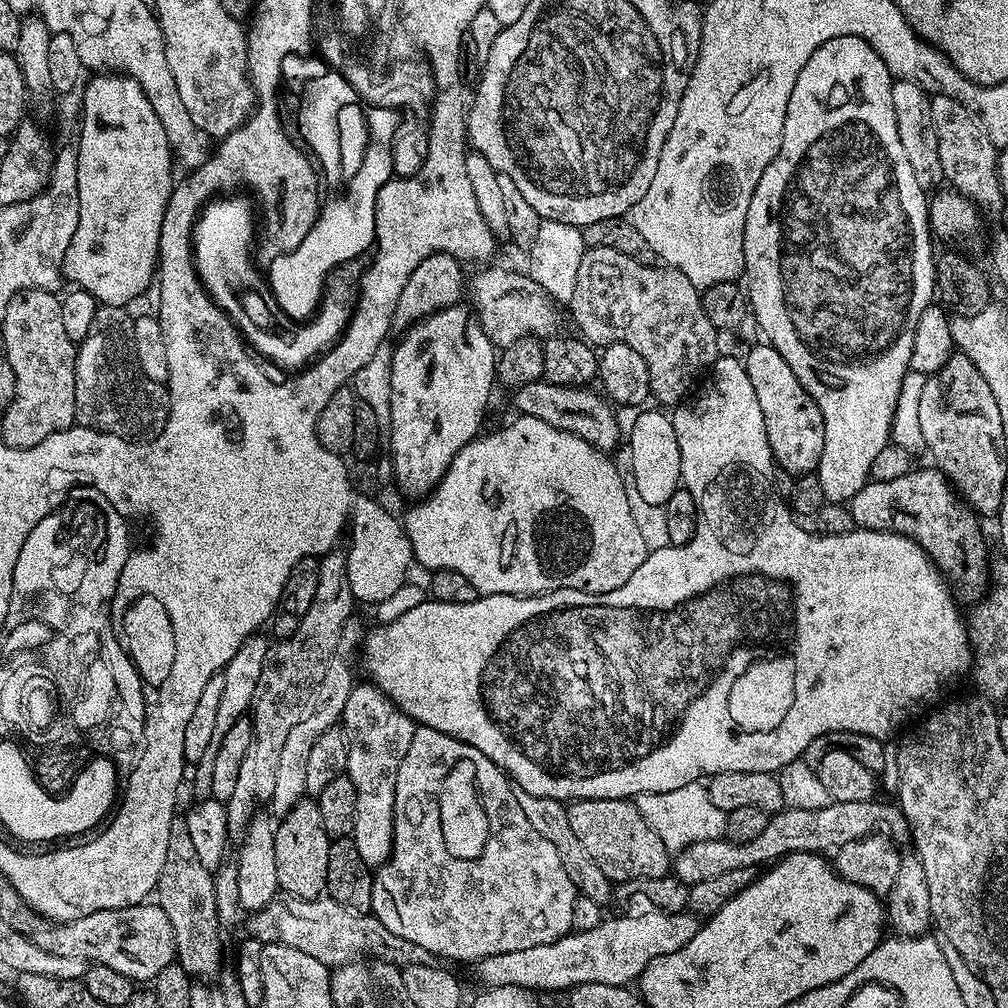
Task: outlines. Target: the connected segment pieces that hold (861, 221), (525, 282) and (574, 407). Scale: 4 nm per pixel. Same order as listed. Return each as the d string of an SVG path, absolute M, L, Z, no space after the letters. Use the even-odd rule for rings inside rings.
M830 36L828 41L824 44L820 44L818 50L814 50L814 54L810 54L810 62L806 62L806 66L802 66L802 74L798 74L798 82L794 82L794 90L790 90L790 102L786 102L786 122L782 130L782 146L778 150L774 162L770 162L770 166L766 166L766 171L762 173L762 178L758 178L758 186L754 186L754 198L750 198L750 210L746 210L743 275L746 277L746 280L748 276L746 291L748 294L750 312L757 316L758 326L760 327L763 339L771 344L774 350L778 350L778 354L782 354L782 358L786 358L786 366L790 366L790 370L794 370L794 378L798 378L798 382L802 382L806 394L810 394L810 398L814 398L818 410L822 410L822 418L824 419L824 445L822 446L820 464L816 467L814 474L822 482L822 494L824 495L825 501L830 504L848 504L852 501L854 494L858 494L858 490L862 490L862 486L868 483L870 479L870 465L874 463L875 456L890 443L892 438L892 423L894 422L894 410L898 406L898 396L902 390L902 382L904 381L904 376L912 367L912 351L916 345L918 322L937 295L937 253L935 251L932 252L934 237L932 235L932 227L928 224L930 196L929 193L918 184L917 179L914 178L914 169L910 166L910 158L906 158L906 150L902 150L902 142L898 138L898 122L894 118L894 102L892 101L893 83L894 77L892 73L889 72L886 62L882 62L880 55L868 45L867 39L859 36Z
M484 266L476 277L470 280L470 296L472 292L471 307L476 313L477 320L480 321L482 330L486 334L486 338L490 338L490 342L496 345L497 349L503 350L509 348L514 342L518 342L524 336L535 336L537 338L551 338L557 335L560 324L560 316L558 305L552 297L546 294L546 290L542 290L542 286L538 286L538 282L534 282L532 277L523 271L515 272L512 268L488 268L492 266Z
M538 379L526 386L515 389L516 412L521 416L533 416L563 432L574 434L590 442L601 452L608 454L616 443L621 443L622 433L616 421L613 405L599 391L591 392L588 386L567 388L552 384L549 380Z

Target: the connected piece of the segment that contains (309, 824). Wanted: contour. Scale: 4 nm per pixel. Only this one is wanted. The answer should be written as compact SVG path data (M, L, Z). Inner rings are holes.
M315 799L299 800L285 816L279 817L274 832L275 861L277 863L279 891L299 900L314 900L327 889L326 862L330 858L330 838L322 826L322 810Z

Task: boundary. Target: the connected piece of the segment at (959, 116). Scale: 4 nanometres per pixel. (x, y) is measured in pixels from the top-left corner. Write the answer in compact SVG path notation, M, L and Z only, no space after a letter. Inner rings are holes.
M932 96L934 134L938 134L938 158L942 162L944 179L955 191L971 200L977 209L996 212L1003 206L1006 193L1000 185L996 169L998 150L986 138L986 130L954 98Z

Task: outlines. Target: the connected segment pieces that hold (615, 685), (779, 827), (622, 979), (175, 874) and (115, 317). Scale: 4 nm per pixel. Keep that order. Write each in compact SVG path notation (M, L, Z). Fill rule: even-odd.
M717 356L707 373L706 379L699 385L699 388L700 393L696 397L693 395L687 402L673 407L670 412L674 434L678 434L678 450L682 454L680 478L683 487L687 488L688 493L694 498L698 510L698 526L694 538L690 538L690 542L686 542L682 546L669 546L662 550L649 552L648 557L642 562L642 566L638 566L638 570L634 570L634 574L630 574L630 582L626 582L618 590L610 590L609 592L583 592L582 590L566 590L563 588L562 590L545 592L538 596L511 596L510 594L486 596L480 594L477 595L474 602L466 602L465 604L451 604L450 602L438 602L431 598L425 599L423 604L414 606L414 610L402 614L402 618L398 618L389 624L380 624L376 626L373 632L371 629L365 635L362 657L364 656L364 668L368 671L369 677L367 676L367 679L380 691L386 693L410 719L416 721L417 725L433 728L442 734L453 736L470 746L474 746L474 750L482 750L482 754L486 754L486 758L490 758L490 762L498 765L516 788L526 790L526 794L534 794L538 798L554 798L561 802L626 800L643 792L678 790L678 786L695 784L726 770L776 774L790 762L801 759L804 751L810 746L810 742L814 742L814 738L829 736L832 732L853 732L888 742L891 741L891 736L899 728L905 727L904 729L907 729L913 723L911 720L915 716L917 718L923 717L926 710L933 709L939 703L937 700L942 696L940 686L944 691L950 691L963 676L967 677L971 673L974 663L972 642L968 639L965 613L962 611L948 581L936 569L936 563L922 550L922 546L918 546L918 542L914 542L902 534L857 530L841 536L822 536L815 530L807 532L800 525L803 523L797 519L791 507L786 503L785 497L780 496L774 488L774 470L777 465L772 459L770 442L766 438L766 418L762 418L762 406L758 406L758 394L754 394L754 386L750 383L750 374L744 369L743 359L740 356Z
M875 799L862 802L832 801L830 806L822 806L822 810L798 810L785 807L783 810L769 815L766 830L758 834L758 838L750 842L734 842L727 838L696 842L683 848L674 856L674 875L681 884L691 886L698 882L706 882L706 878L718 878L718 874L727 874L729 870L753 868L775 862L791 852L831 853L846 846L846 842L860 840L871 836L877 830L887 831L893 837L905 835L906 821L899 807L888 804L876 804ZM829 851L829 852L828 852ZM768 860L768 861L766 861Z
M654 912L638 914L637 916L621 916L601 919L598 926L573 930L568 935L558 938L553 944L530 946L526 950L510 950L510 954L494 954L490 958L475 961L476 976L481 985L497 988L498 986L514 986L526 988L529 992L545 994L544 992L560 992L577 988L579 984L605 984L606 986L625 986L639 981L640 976L654 962L654 958L662 958L666 954L674 954L674 950L682 950L694 934L698 934L701 921L693 913L682 912Z
M184 819L173 820L170 826L170 843L166 845L166 863L162 865L162 874L156 883L154 896L173 926L175 959L193 978L212 976L220 968L222 921L218 914L212 877L213 873L202 866L202 861L194 850L190 830L186 830Z
M101 304L76 350L76 424L133 442L155 438L166 426L168 389L142 374L134 354L134 320L125 307Z

